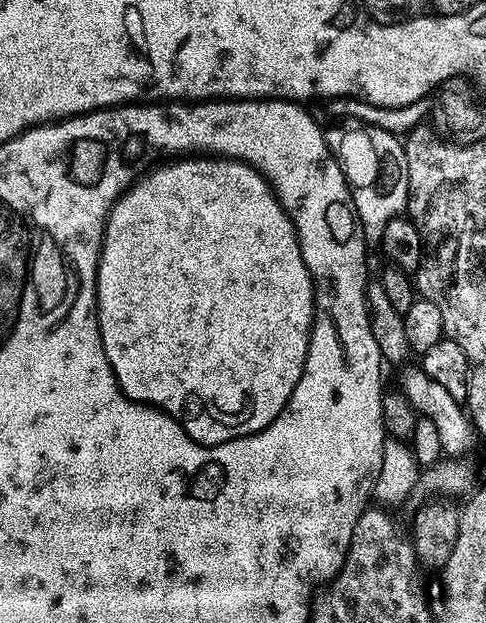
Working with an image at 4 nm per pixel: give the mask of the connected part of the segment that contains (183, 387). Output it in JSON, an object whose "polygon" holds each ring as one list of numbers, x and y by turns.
{"polygon":[[179,157,176,159,179,159,176,163,167,163,164,167,153,168,148,175,140,174,112,205,103,230,103,248,99,250,99,268,95,274,95,319,99,322,101,345,105,345,105,357,109,357,109,365,115,374,115,383,123,390,124,397,131,399,134,403,146,404,148,408,164,411,166,415,176,419,183,426,190,439,197,441,203,447,216,447,222,443,228,443,246,435,255,435,258,431,265,430,287,408,287,402,293,397,293,389,297,389,297,381,301,381,301,373,305,369,307,360,307,350,311,344,317,322,315,282,312,281,309,269,305,265,305,257,301,253,299,244,299,234,295,231,295,222,291,220,290,215,279,202,279,196,275,194,271,184,257,168,250,167,239,159,226,157]]}

